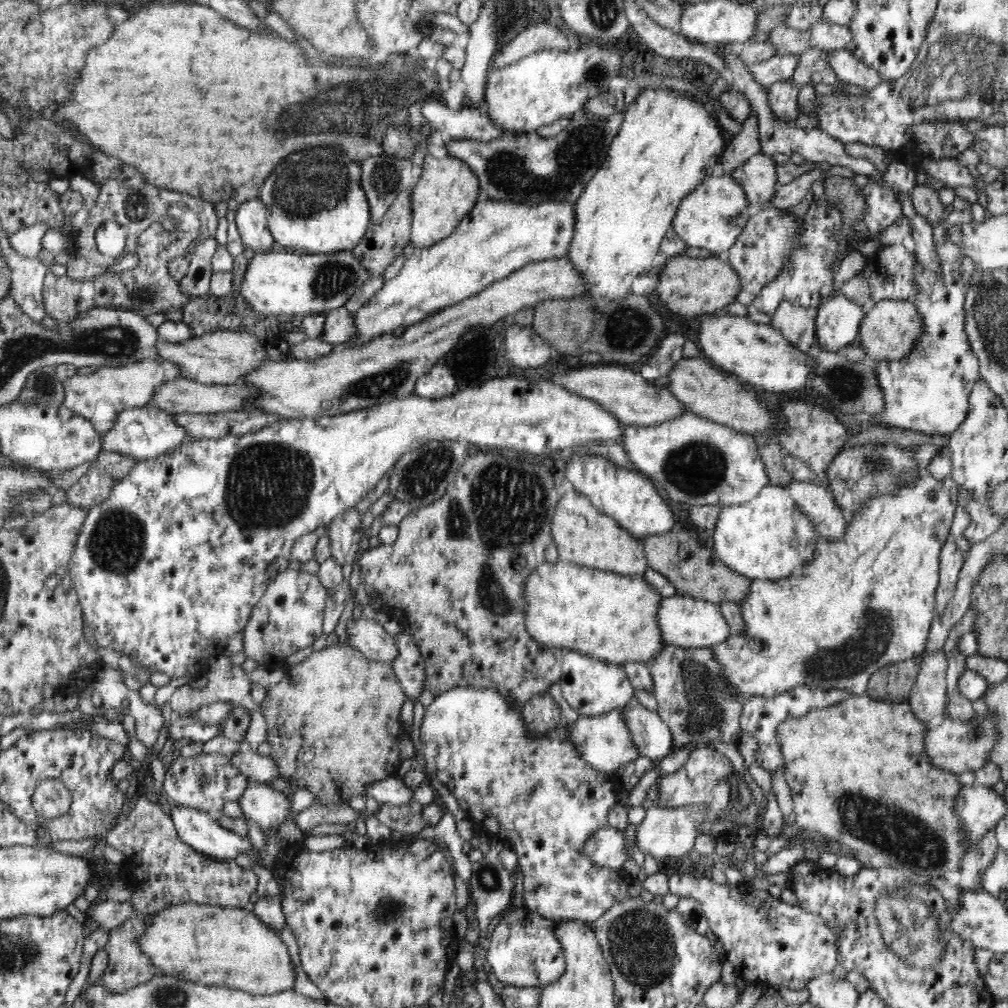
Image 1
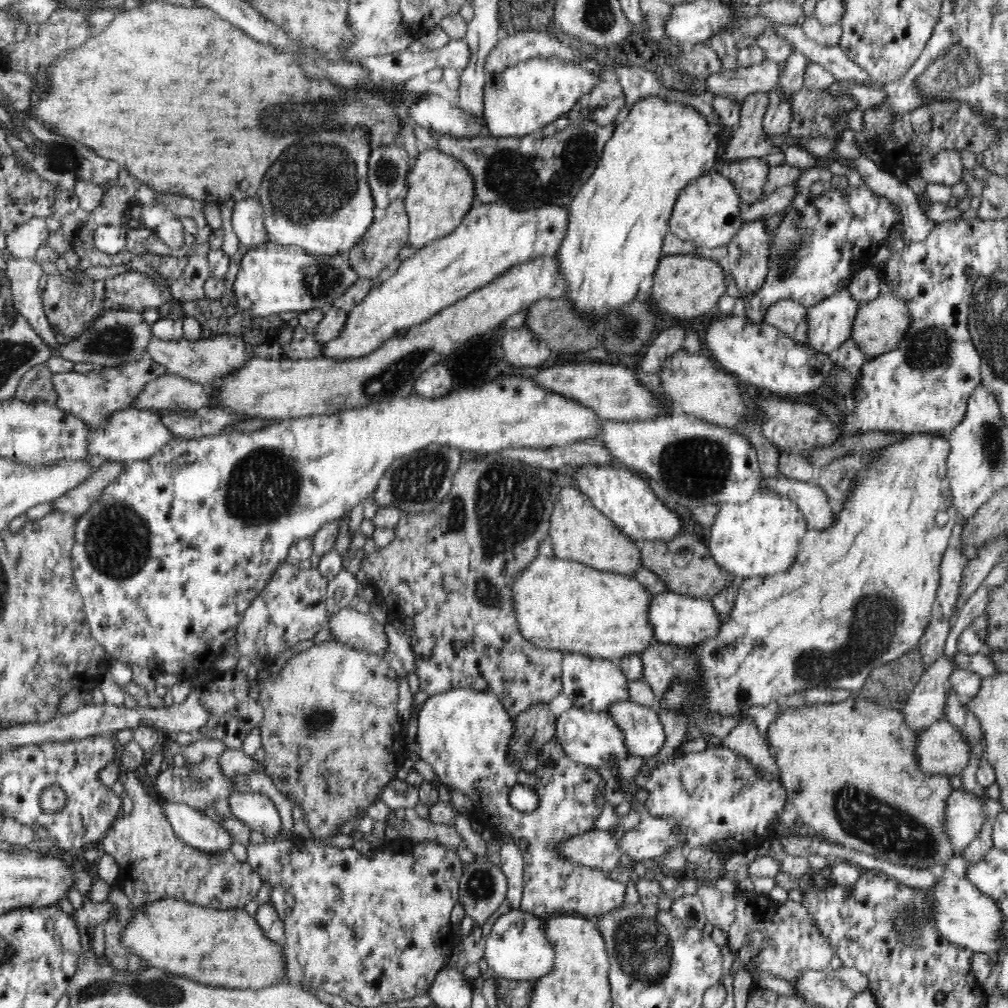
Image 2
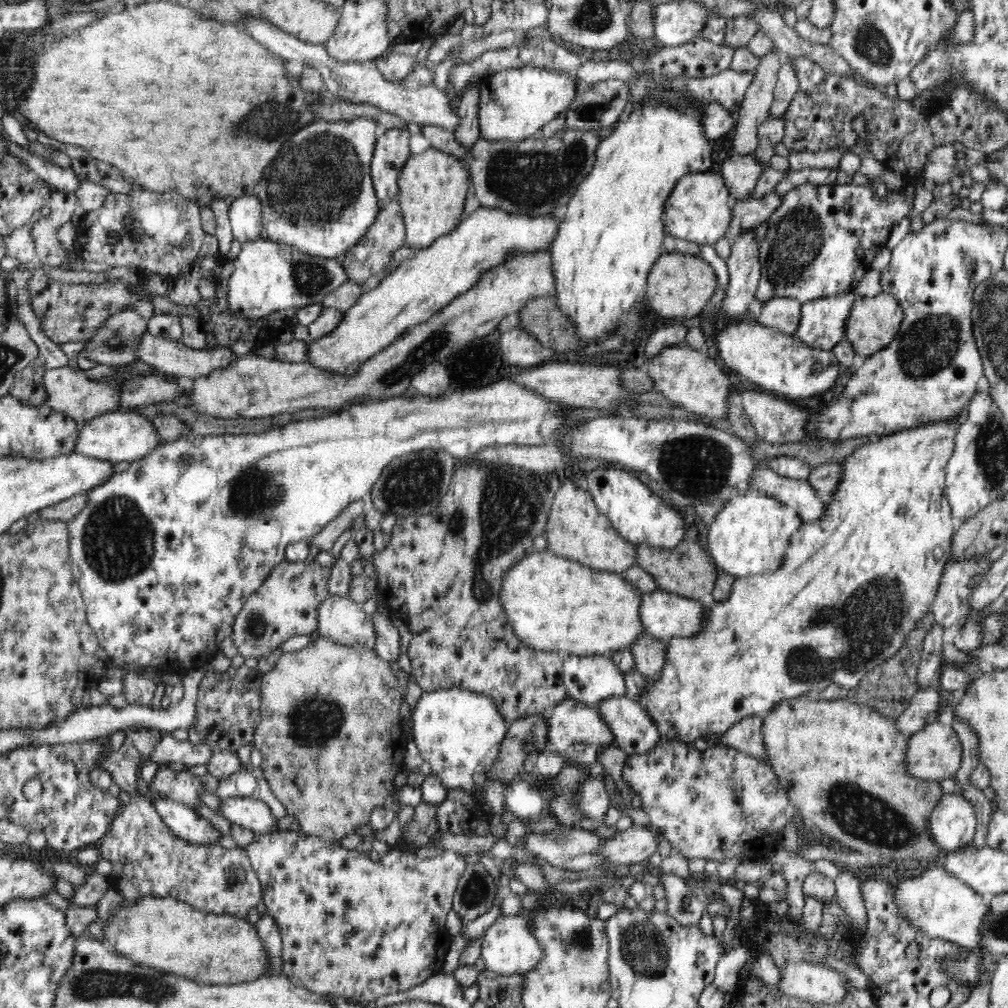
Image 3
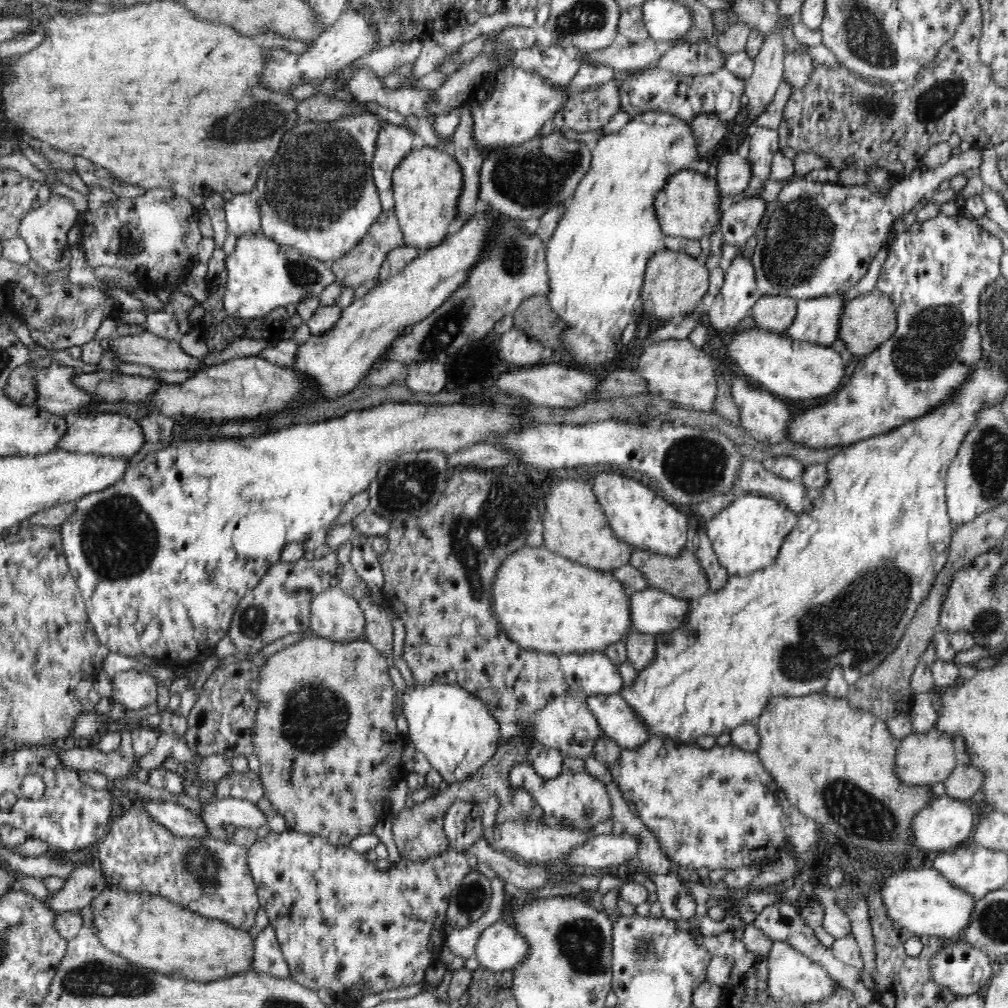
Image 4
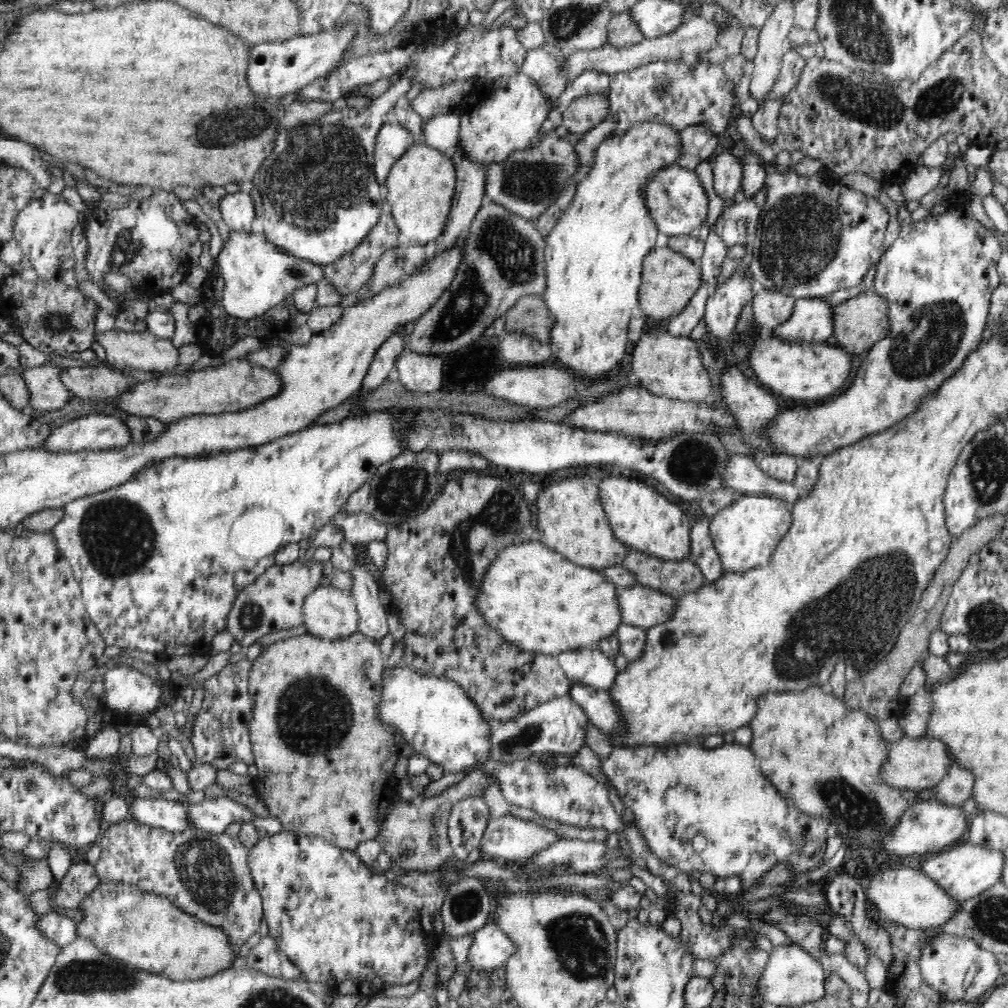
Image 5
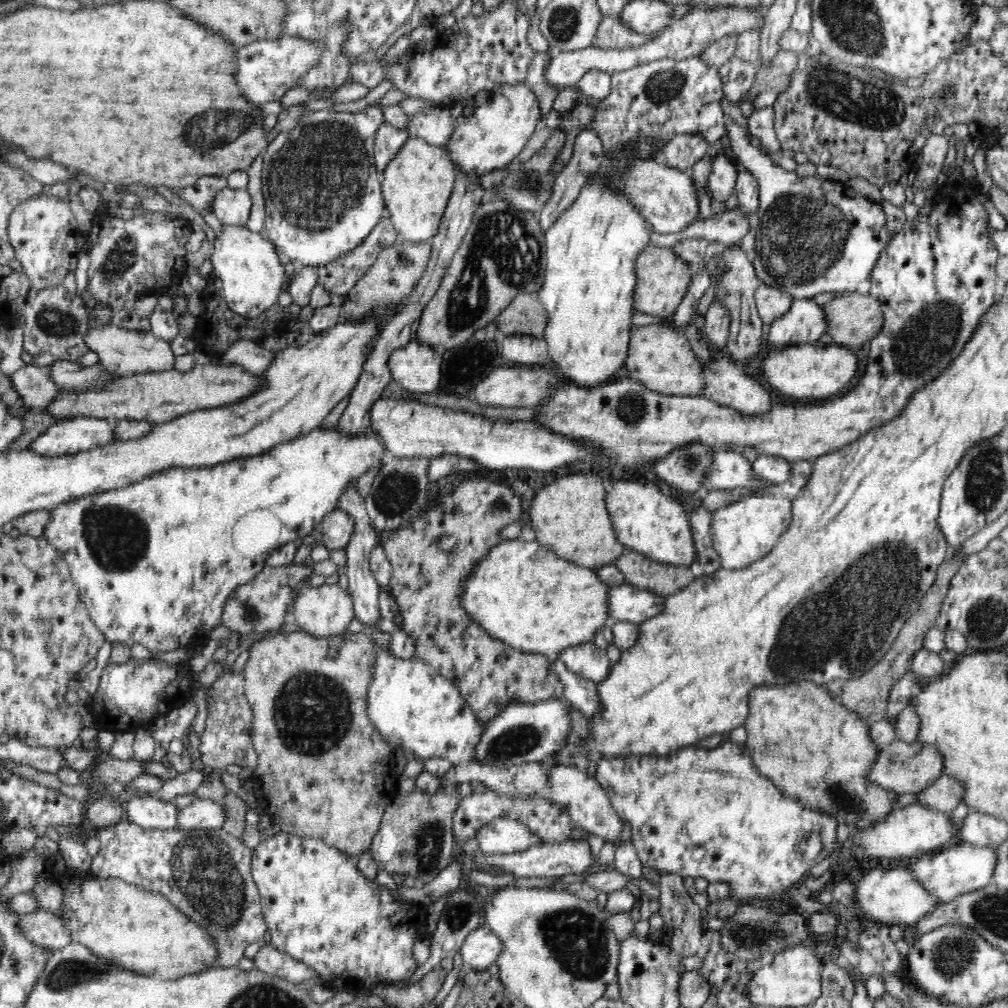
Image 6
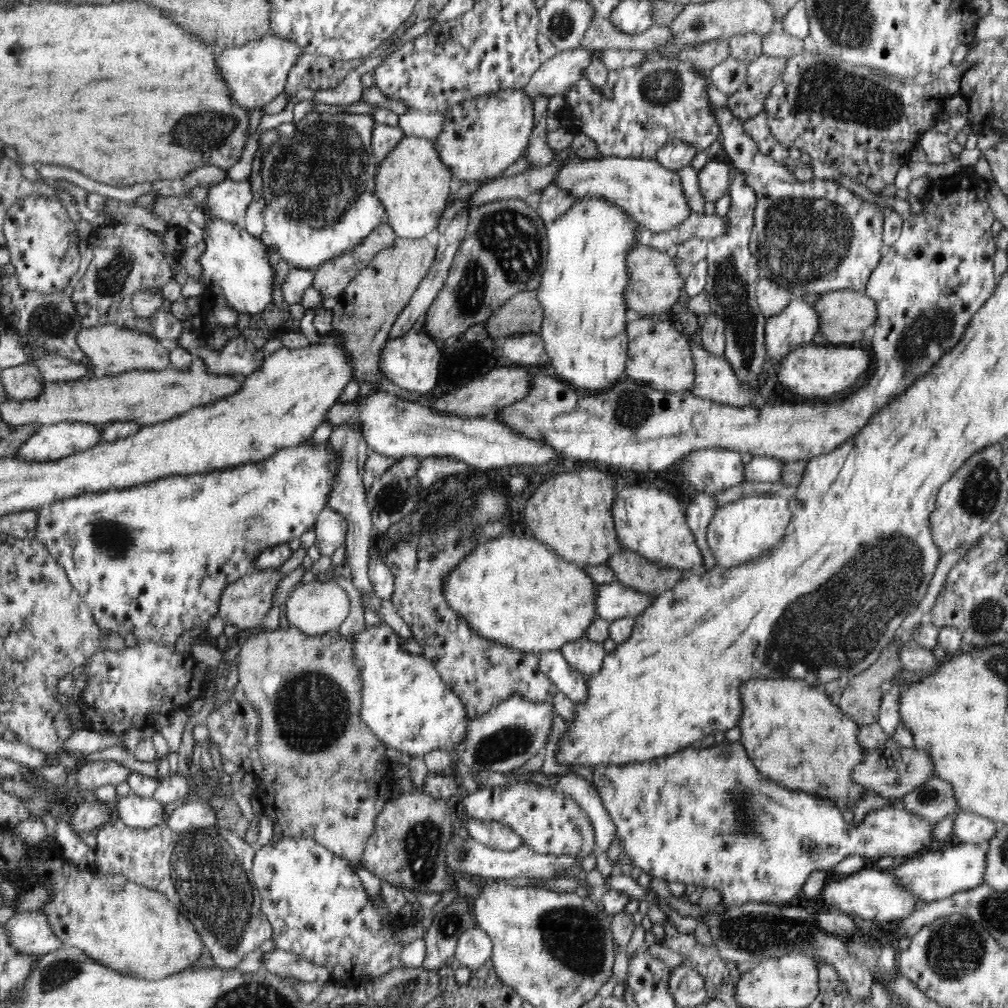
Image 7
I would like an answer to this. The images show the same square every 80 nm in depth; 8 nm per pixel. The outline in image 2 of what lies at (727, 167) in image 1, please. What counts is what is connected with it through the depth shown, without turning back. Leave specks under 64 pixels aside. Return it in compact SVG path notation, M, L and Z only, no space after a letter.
M752 92L741 102L740 121L733 129L734 136L725 150L726 160L742 160L750 157L765 158L776 153L781 146L774 146L763 135L763 116L769 103L769 92Z

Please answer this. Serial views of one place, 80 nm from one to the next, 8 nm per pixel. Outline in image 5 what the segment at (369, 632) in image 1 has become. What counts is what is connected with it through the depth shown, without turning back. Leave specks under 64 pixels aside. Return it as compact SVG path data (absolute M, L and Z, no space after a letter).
M323 583L303 601L303 624L310 635L338 640L358 631L359 615L349 590Z

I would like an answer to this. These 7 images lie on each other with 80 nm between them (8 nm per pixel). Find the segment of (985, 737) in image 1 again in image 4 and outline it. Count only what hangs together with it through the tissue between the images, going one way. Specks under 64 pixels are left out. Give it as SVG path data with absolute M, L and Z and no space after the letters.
M936 730L925 733L912 733L900 740L899 748L894 756L893 770L895 778L906 786L929 787L937 782L944 782L950 772L956 768L954 744L946 734L939 734Z

